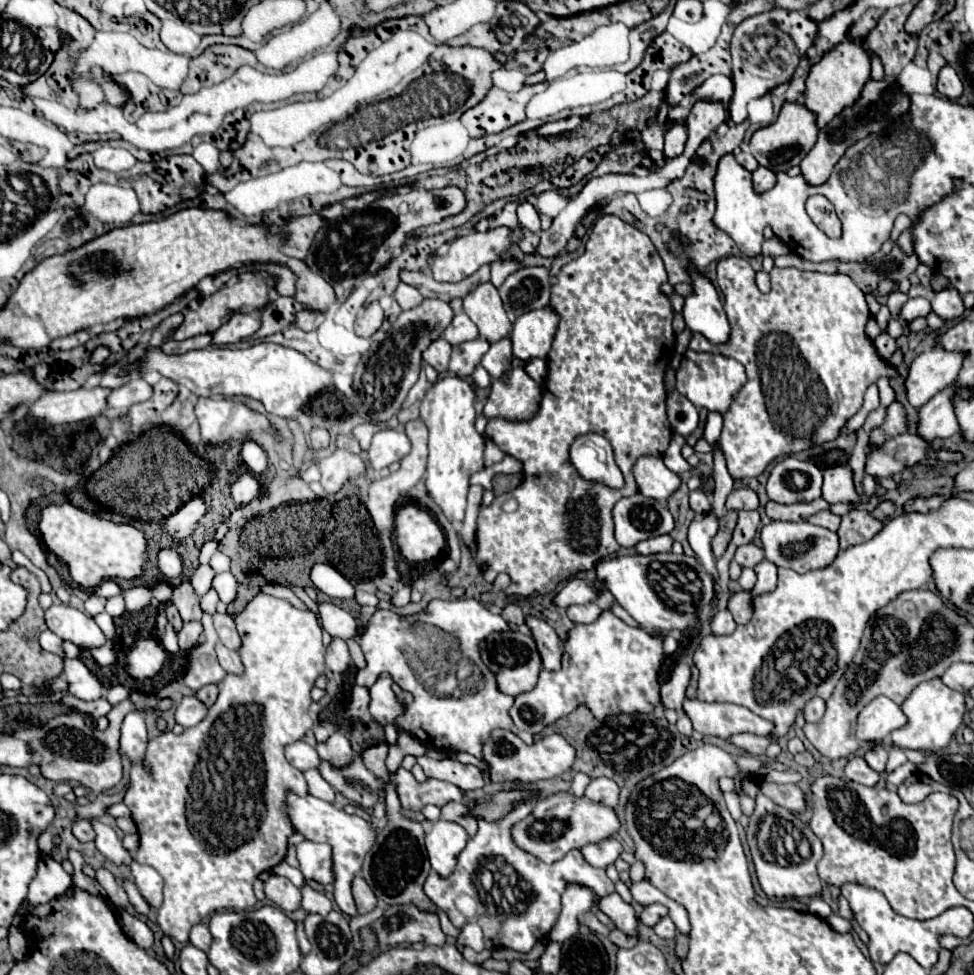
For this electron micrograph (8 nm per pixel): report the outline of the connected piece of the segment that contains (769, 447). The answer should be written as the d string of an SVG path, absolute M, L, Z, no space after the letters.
M726 257L718 261L716 283L724 295L724 311L732 327L730 339L726 345L712 345L702 335L694 333L690 341L692 351L732 357L746 369L748 381L734 397L730 409L724 413L724 429L720 435L722 453L732 479L762 475L764 469L780 455L792 455L808 449L808 439L814 445L836 439L846 421L862 409L866 389L880 377L898 377L898 371L878 355L872 339L868 339L864 333L870 309L864 293L848 275L826 275L798 271L792 267L774 267L770 293L760 293L754 277L756 271L744 257Z

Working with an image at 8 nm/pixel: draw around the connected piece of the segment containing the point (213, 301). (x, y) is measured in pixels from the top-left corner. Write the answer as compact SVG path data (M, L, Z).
M249 271L233 276L220 291L216 291L210 297L204 297L196 311L186 311L184 323L176 329L172 339L184 341L194 335L214 333L220 325L224 325L224 321L228 321L228 317L232 317L232 313L238 313L238 311L240 313L254 313L254 311L262 309L269 302L268 291L273 285L273 277L266 272Z

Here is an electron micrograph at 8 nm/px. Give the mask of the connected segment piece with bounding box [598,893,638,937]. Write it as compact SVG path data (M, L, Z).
M612 893L608 897L602 897L598 901L598 907L614 921L614 925L628 937L638 937L638 917L632 909L632 905L624 903L618 893Z

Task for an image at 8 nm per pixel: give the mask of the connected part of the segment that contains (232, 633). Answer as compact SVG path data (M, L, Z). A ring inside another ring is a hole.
M214 613L212 615L212 621L214 621L214 627L220 635L220 641L228 647L228 649L240 649L240 635L236 631L236 625L234 621L224 613Z

